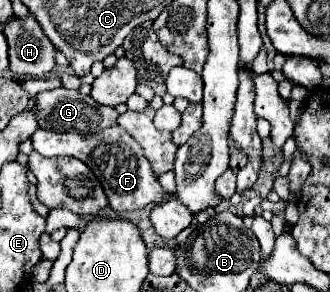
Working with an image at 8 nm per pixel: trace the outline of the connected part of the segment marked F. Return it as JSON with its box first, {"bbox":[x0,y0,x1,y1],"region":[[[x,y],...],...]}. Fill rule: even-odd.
{"bbox":[31,125,167,213],"region":[[[119,125],[109,127],[103,131],[103,139],[99,137],[83,137],[83,135],[73,135],[73,133],[53,133],[53,131],[43,131],[37,129],[31,135],[33,149],[41,153],[43,157],[55,157],[55,155],[69,155],[77,157],[87,167],[97,175],[97,179],[103,183],[103,189],[107,193],[111,209],[117,213],[123,211],[133,211],[141,209],[149,203],[161,203],[167,199],[167,193],[163,191],[161,183],[151,171],[149,161],[145,159],[139,143]]]}

